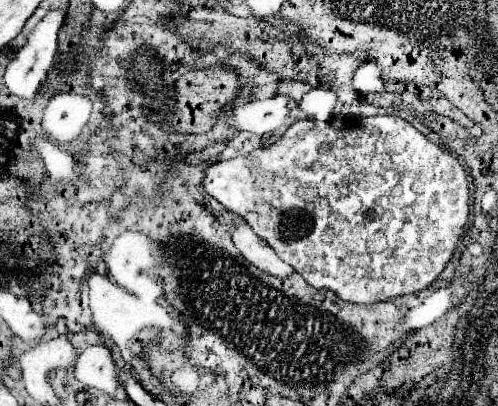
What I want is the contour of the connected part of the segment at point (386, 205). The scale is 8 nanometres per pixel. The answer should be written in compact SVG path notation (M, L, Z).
M377 115L377 117L363 117L363 119L347 119L347 121L315 121L315 119L301 119L293 123L287 133L273 143L271 147L255 149L247 155L235 157L231 161L221 161L215 165L209 165L205 171L203 181L205 191L215 197L227 211L243 217L247 225L263 237L277 255L295 267L295 271L315 289L329 289L337 293L341 299L355 303L355 305L373 305L391 301L395 297L403 295L415 295L427 289L437 281L437 277L443 273L445 265L451 261L461 237L471 227L471 175L467 169L459 163L459 159L433 143L429 137L425 137L421 131L417 131L409 121L397 117L397 115Z

